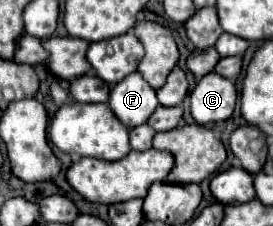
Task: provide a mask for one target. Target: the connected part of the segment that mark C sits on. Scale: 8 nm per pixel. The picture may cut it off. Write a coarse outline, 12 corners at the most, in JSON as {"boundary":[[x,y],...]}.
{"boundary":[[216,73],[190,93],[198,125],[226,121],[236,107],[236,87]]}

